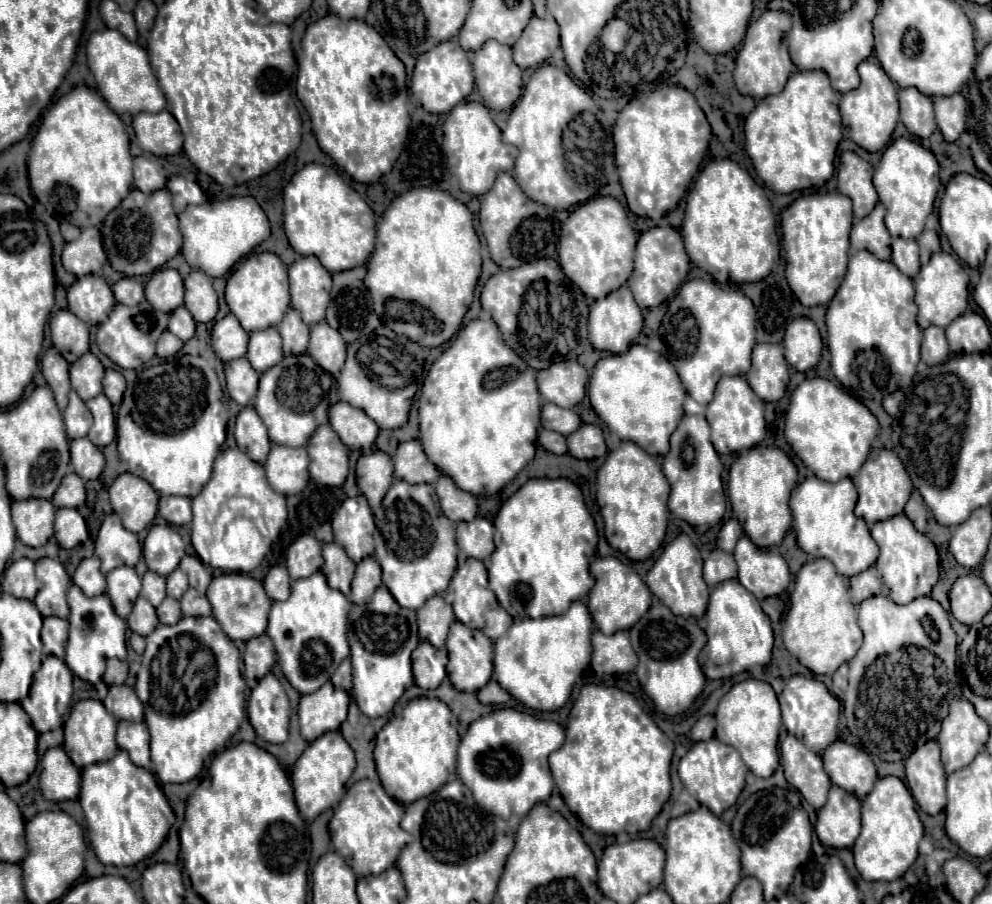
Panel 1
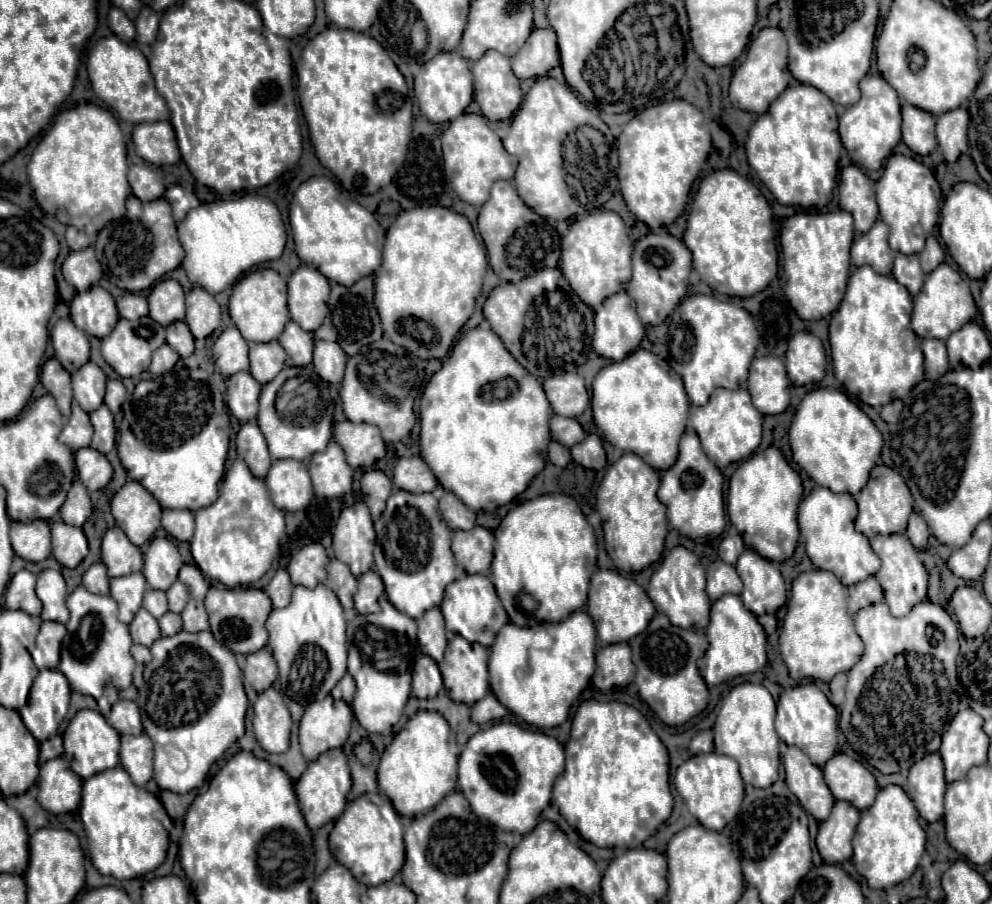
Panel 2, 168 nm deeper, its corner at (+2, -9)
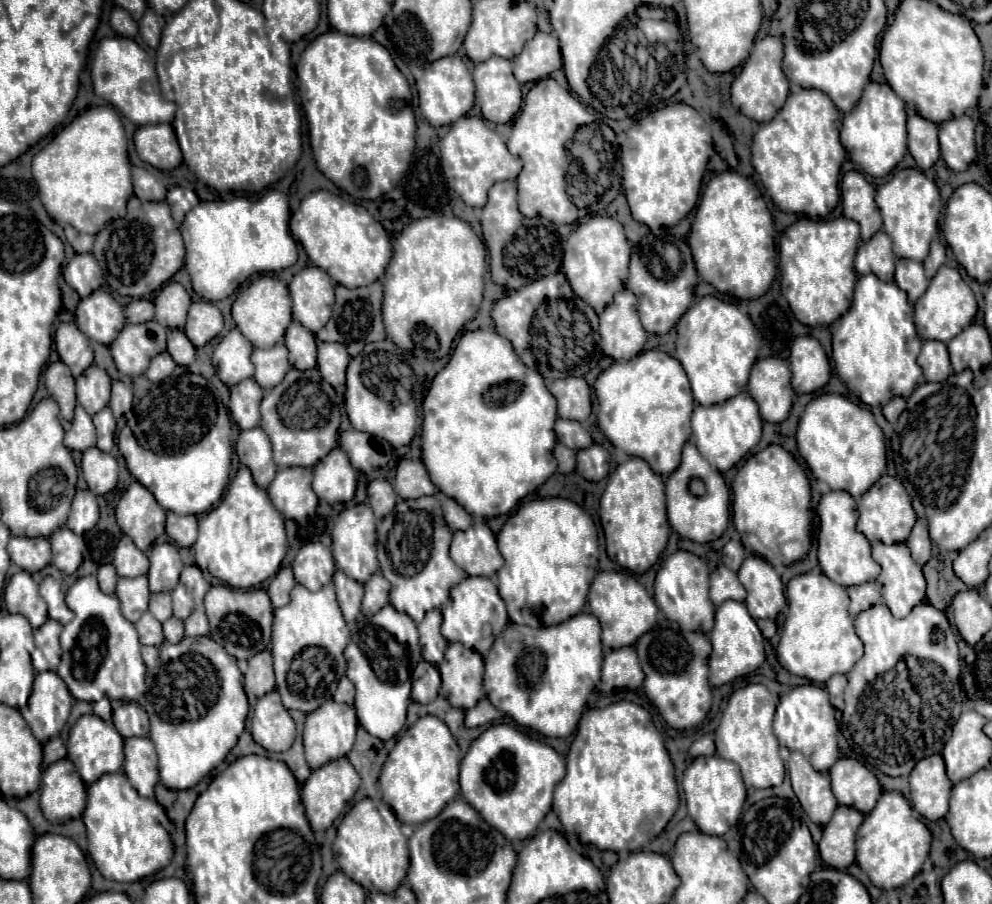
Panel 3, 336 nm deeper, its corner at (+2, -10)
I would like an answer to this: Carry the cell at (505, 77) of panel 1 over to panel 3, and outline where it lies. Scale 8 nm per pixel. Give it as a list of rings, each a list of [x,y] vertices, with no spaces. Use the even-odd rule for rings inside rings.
[[[490,57],[474,67],[476,105],[492,123],[508,123],[522,105],[520,83],[512,75],[512,61]]]

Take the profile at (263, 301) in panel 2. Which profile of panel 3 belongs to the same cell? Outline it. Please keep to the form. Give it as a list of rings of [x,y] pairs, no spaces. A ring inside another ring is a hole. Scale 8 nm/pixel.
[[[258,277],[254,279],[246,289],[240,291],[232,305],[232,317],[238,325],[238,329],[244,333],[244,337],[260,349],[268,349],[270,345],[276,345],[282,341],[292,317],[290,317],[290,295],[288,285],[276,277]]]

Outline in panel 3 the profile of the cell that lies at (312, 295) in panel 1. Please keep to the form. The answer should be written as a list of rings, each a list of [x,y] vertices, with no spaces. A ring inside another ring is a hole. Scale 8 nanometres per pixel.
[[[304,267],[290,281],[292,317],[312,333],[318,333],[332,317],[334,283],[324,269]]]

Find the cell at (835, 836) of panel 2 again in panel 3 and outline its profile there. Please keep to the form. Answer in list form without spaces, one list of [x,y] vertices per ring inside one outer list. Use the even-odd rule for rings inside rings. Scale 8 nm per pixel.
[[[840,805],[824,827],[824,835],[818,843],[820,857],[834,869],[846,869],[854,863],[854,839],[862,825],[864,815],[856,809]]]

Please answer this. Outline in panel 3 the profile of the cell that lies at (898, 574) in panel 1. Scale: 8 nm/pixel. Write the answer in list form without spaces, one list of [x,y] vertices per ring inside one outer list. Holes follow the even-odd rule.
[[[876,543],[872,547],[872,557],[882,567],[882,573],[876,579],[876,583],[880,583],[882,603],[876,605],[888,605],[894,617],[906,617],[926,597],[926,581],[922,575],[922,567],[916,565],[914,559],[910,557],[910,549],[906,547],[906,543],[894,543],[894,545]]]

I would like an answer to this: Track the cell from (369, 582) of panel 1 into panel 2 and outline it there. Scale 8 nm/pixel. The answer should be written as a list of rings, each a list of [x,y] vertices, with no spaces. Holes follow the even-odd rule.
[[[370,570],[358,578],[358,590],[354,594],[354,608],[358,614],[378,612],[378,598],[384,594],[382,578]]]

